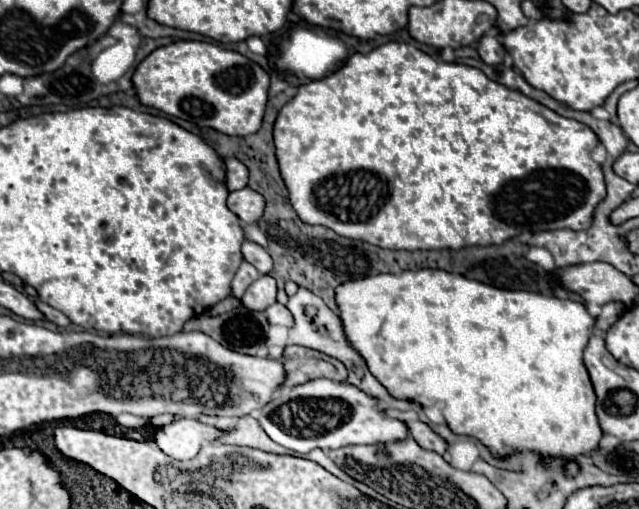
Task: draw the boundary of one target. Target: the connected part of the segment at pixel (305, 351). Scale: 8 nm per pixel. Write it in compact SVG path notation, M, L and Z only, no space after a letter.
M286 346L280 362L286 366L288 378L286 386L304 384L316 378L328 378L336 382L344 382L348 372L342 362L332 356L326 356L318 350L310 350L304 346Z

